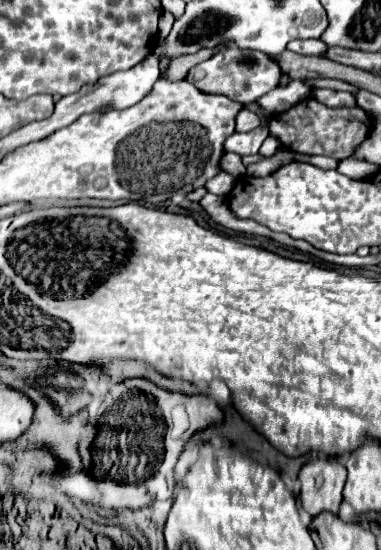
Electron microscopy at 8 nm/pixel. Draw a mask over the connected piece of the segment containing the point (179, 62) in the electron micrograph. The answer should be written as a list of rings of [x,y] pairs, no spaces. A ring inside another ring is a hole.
[[[200,50],[200,52],[190,54],[190,56],[178,56],[172,60],[172,64],[168,64],[168,68],[164,70],[164,76],[168,76],[168,80],[182,80],[192,66],[208,60],[210,56],[214,56],[214,52],[216,50]]]

